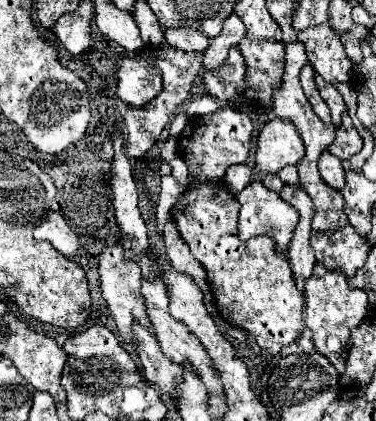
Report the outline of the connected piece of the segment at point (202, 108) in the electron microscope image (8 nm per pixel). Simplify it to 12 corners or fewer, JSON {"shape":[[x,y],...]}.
{"shape":[[211,97],[189,103],[187,113],[209,115],[219,107]]}

